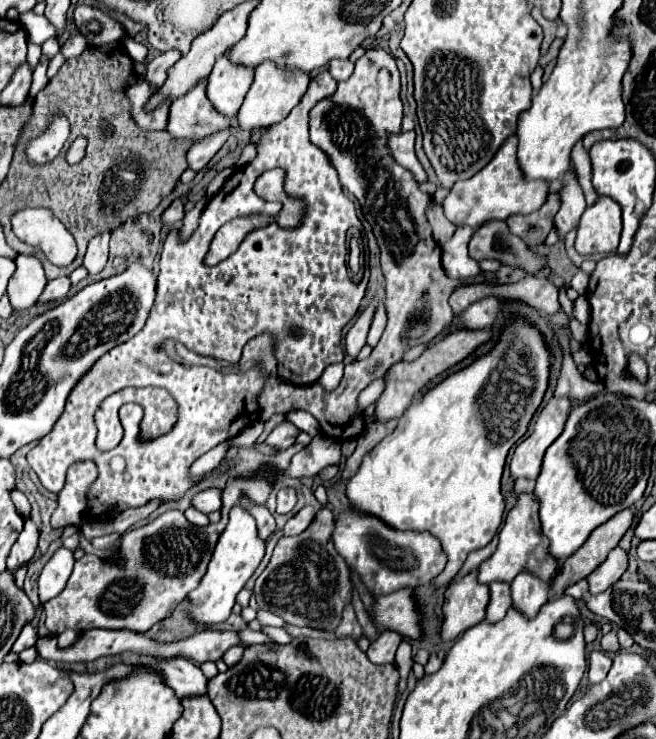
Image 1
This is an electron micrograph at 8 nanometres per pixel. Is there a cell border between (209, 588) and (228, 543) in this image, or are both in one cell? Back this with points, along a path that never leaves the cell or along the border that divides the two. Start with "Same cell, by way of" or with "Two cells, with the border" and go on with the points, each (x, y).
Same cell, by way of (222, 567)

